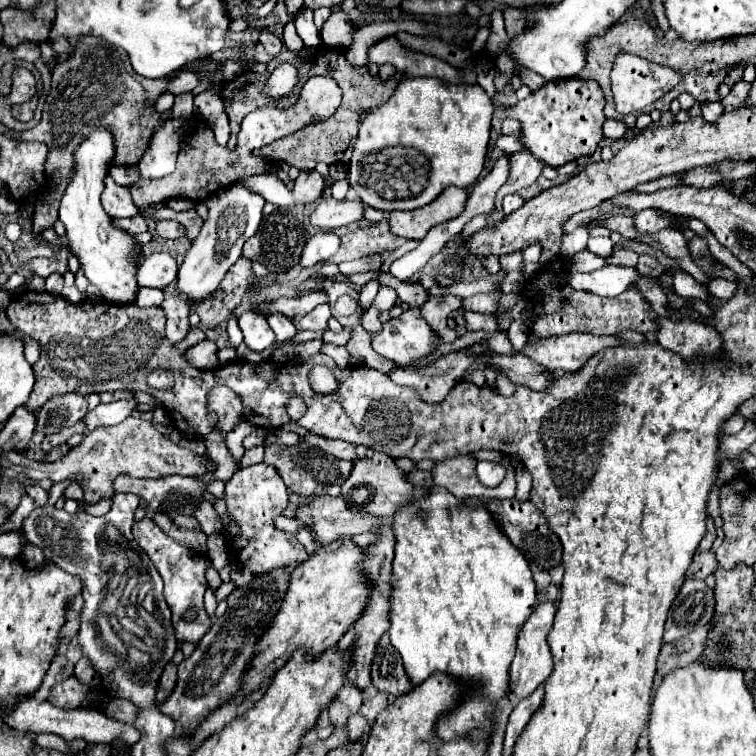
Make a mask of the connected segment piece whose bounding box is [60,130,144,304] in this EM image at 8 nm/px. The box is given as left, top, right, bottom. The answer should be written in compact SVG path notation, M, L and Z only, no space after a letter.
M96 130L76 150L74 174L60 204L60 222L66 226L66 242L70 252L78 258L80 268L90 284L94 284L102 298L110 304L132 304L136 300L136 268L142 260L142 244L134 234L118 228L104 212L100 194L104 190L104 176L112 162L114 138L108 130Z

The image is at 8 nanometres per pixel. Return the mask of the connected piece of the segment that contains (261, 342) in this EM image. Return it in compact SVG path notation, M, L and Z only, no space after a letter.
M246 310L240 318L238 318L238 326L244 334L244 344L250 350L262 352L264 348L272 346L272 342L276 340L272 328L266 322L266 316L262 316L260 312L254 310Z

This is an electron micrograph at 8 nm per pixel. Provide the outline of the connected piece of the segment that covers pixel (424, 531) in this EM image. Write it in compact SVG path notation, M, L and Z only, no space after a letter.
M442 486L428 488L424 498L414 498L400 508L394 514L392 530L396 546L392 560L390 640L400 652L412 684L422 684L434 672L470 680L470 688L458 708L440 718L436 726L442 740L468 736L474 728L484 728L492 734L496 700L508 694L508 670L514 658L516 634L536 606L536 586L528 560L524 560L518 548L512 548L510 540L500 536L500 528L492 524L492 516L484 508L464 508L464 500Z

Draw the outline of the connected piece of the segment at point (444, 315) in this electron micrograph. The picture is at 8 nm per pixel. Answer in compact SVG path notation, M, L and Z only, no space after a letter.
M442 294L442 296L430 296L426 304L422 306L424 320L432 326L432 330L440 336L442 342L454 342L456 332L448 326L448 318L454 310L462 308L462 298L454 294Z

